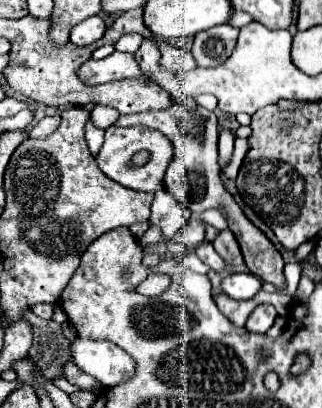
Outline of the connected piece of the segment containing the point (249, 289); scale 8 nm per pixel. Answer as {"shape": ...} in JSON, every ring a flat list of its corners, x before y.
{"shape":[[230,274,222,280,222,290,234,300,250,300,258,294,262,282,254,274]]}

